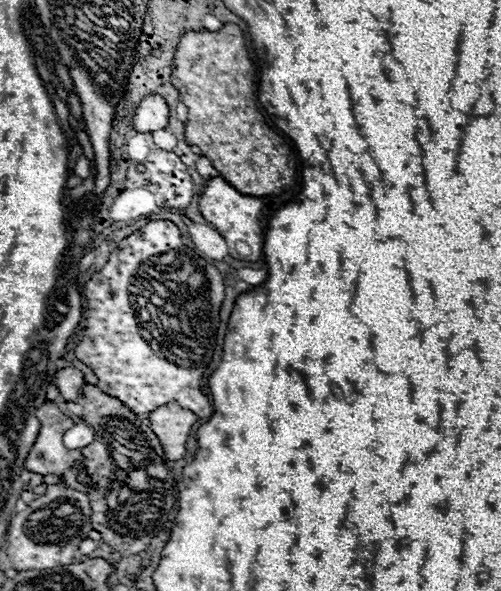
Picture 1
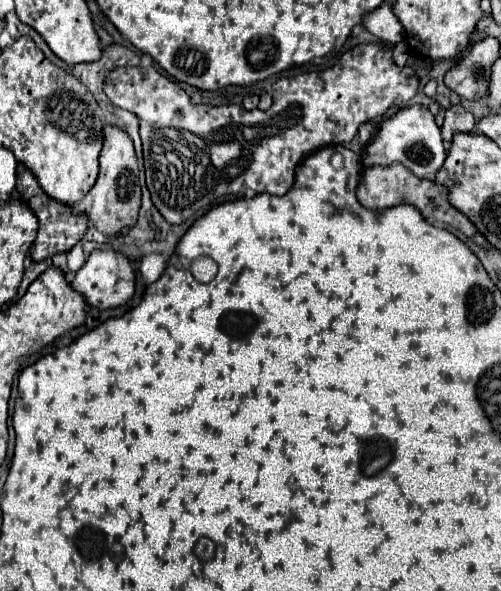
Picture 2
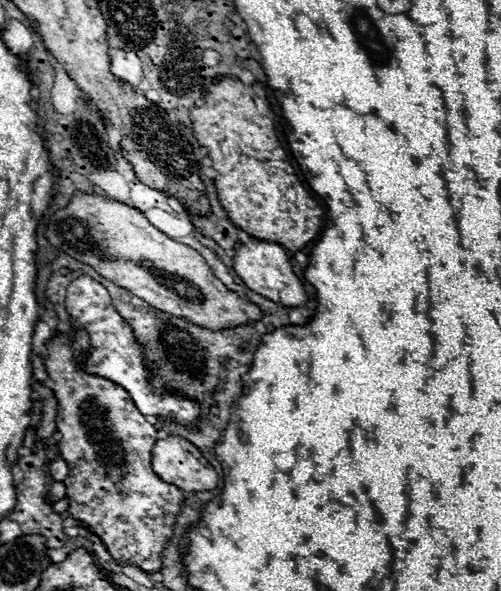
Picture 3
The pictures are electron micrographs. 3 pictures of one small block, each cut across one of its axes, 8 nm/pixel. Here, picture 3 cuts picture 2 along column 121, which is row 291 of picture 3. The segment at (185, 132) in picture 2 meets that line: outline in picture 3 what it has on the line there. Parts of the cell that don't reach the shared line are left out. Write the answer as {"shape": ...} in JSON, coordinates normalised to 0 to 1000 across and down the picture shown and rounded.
{"shape":[[[180,467],[152,470],[136,484],[132,525],[140,531],[140,548],[164,552],[180,569],[184,596],[180,596],[176,616],[172,616],[172,626],[180,633],[216,640],[216,643],[232,646],[236,653],[244,653],[263,670],[271,690],[279,690],[279,697],[287,697],[287,704],[331,704],[335,701],[355,717],[379,717],[379,721],[387,717],[387,707],[399,697],[399,690],[387,677],[363,677],[363,673],[351,673],[351,670],[339,670],[339,667],[319,670],[319,667],[299,663],[299,653],[295,653],[291,633],[287,633],[287,619],[283,619],[283,606],[279,606],[283,592],[267,579],[263,555],[232,528],[232,521],[224,518],[216,491],[200,477],[184,474]]]}

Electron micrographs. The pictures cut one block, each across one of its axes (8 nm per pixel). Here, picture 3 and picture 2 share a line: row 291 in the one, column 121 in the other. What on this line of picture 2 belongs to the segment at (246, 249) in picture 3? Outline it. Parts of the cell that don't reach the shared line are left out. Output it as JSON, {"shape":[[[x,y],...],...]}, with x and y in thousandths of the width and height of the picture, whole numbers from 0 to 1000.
{"shape":[[[188,423],[172,447],[152,460],[152,470],[144,474],[148,491],[164,494],[172,501],[172,511],[192,521],[228,521],[240,514],[251,514],[267,491],[271,491],[271,460],[263,450],[263,440],[232,423]]]}

